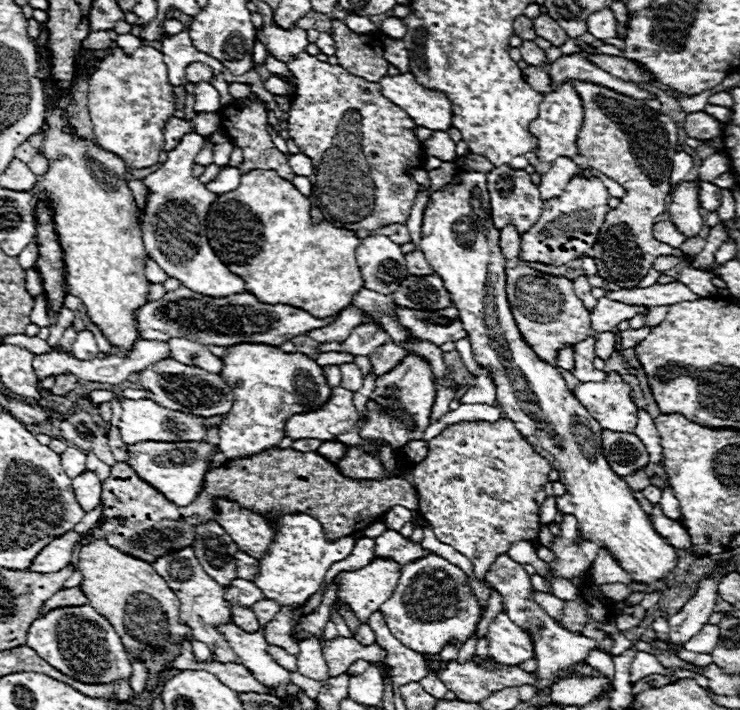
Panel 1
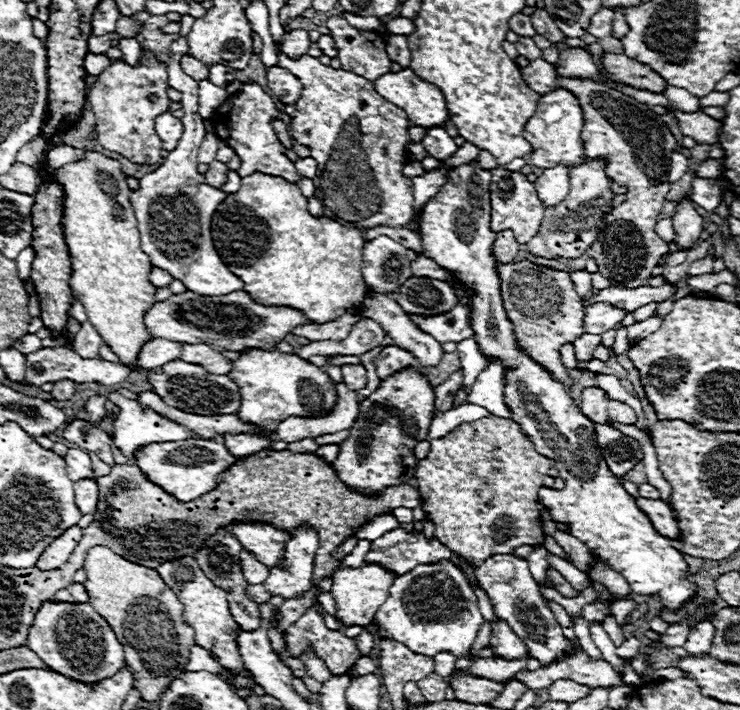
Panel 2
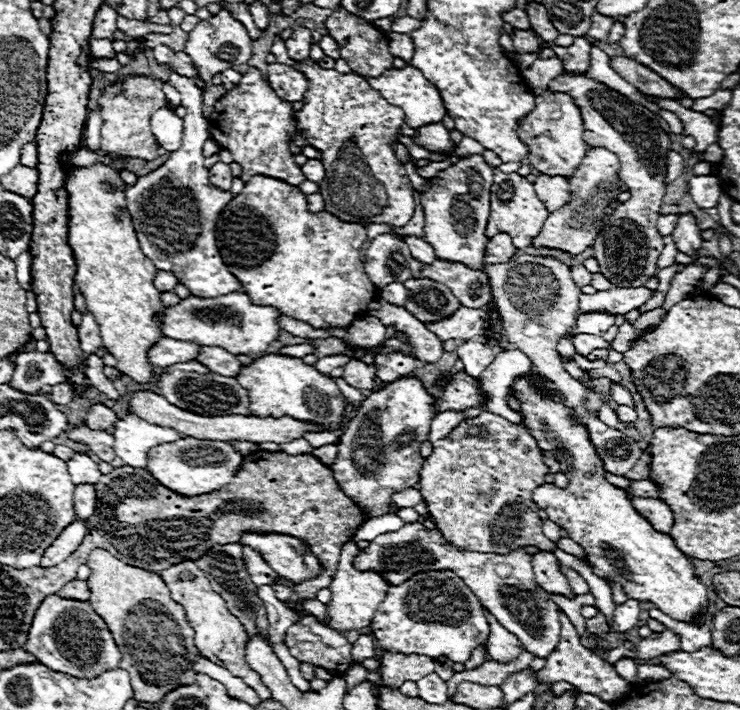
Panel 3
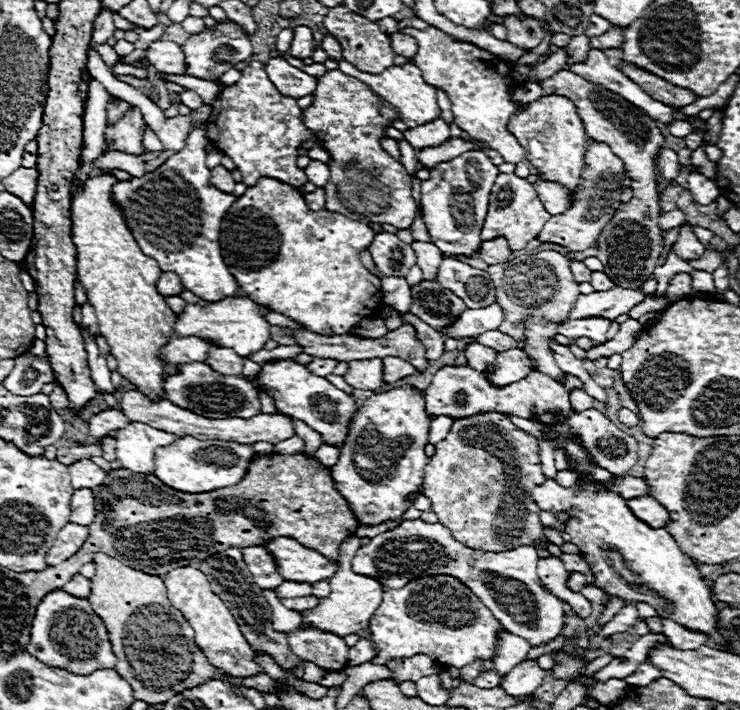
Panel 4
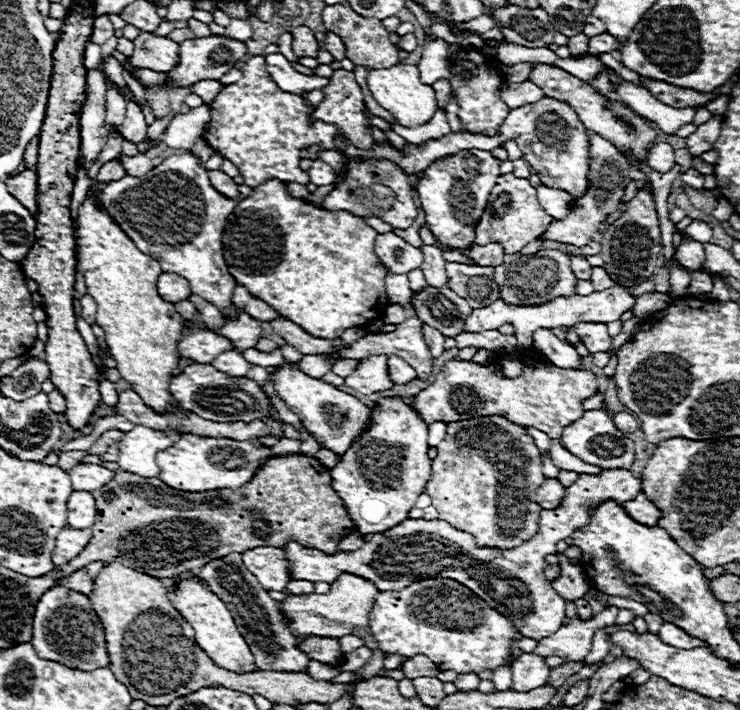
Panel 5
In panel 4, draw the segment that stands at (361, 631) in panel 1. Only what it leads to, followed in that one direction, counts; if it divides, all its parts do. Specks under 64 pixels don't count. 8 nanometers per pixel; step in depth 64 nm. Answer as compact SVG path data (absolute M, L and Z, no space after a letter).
M360 638L360 640L356 642L356 646L350 648L350 654L348 654L350 664L348 664L348 666L360 666L360 664L372 660L374 656L376 656L376 650L374 650L372 642L370 642L368 638Z

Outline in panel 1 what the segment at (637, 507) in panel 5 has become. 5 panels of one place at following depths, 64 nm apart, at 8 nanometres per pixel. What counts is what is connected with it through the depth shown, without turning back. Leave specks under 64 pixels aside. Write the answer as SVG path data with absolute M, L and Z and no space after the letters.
M656 504L654 506L654 530L670 544L670 546L674 546L674 548L680 548L680 550L686 550L688 554L692 554L692 542L690 542L690 536L688 536L688 532L678 524L678 522L674 522L674 520L670 520L670 518L666 518L664 514L662 514L662 510L660 510L660 506Z

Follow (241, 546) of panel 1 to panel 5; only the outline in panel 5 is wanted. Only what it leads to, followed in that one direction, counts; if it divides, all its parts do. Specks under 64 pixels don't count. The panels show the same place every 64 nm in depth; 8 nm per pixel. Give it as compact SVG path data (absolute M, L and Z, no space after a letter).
M604 470L600 476L578 474L578 480L566 488L564 502L556 510L540 510L540 530L528 542L510 548L478 548L474 538L448 526L444 520L404 520L402 524L374 534L360 550L352 554L336 552L328 556L314 548L304 548L296 542L288 542L282 550L288 558L292 580L310 582L334 582L342 572L368 578L376 584L380 592L402 590L404 586L418 582L420 578L456 578L460 584L468 586L476 596L486 600L496 612L506 616L516 630L532 640L542 640L552 636L564 622L566 600L556 594L542 574L546 564L544 556L554 554L558 540L564 540L578 526L588 524L588 508L604 498L616 498L616 502L626 502L642 492L642 482L630 470Z

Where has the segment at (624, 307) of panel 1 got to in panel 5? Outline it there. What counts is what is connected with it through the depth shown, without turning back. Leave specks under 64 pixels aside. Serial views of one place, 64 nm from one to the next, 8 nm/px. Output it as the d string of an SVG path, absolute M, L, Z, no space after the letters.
M578 322L574 326L560 326L564 332L574 330L580 340L586 344L588 352L606 352L612 338L608 336L608 326L604 322Z

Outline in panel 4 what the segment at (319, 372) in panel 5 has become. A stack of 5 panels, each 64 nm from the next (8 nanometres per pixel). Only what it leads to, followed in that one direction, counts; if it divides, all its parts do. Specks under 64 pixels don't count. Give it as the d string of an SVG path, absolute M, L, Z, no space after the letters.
M312 358L312 362L306 364L306 368L316 376L328 376L336 366L338 366L338 360L332 360L332 358Z

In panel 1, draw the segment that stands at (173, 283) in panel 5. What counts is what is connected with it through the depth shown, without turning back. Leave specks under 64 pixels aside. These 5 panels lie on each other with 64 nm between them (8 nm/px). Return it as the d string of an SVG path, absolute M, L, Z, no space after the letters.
M146 256L146 278L150 280L150 282L154 282L154 284L162 284L168 276L166 276L166 272L150 258L150 256Z

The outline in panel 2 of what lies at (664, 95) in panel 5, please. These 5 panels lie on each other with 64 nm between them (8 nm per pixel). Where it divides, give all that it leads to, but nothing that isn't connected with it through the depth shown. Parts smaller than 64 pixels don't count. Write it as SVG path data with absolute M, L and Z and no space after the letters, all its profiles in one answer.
M604 54L602 66L616 80L630 84L634 88L662 92L666 86L666 82L654 70L650 70L648 66L640 66L640 62L632 62L632 58L624 54Z

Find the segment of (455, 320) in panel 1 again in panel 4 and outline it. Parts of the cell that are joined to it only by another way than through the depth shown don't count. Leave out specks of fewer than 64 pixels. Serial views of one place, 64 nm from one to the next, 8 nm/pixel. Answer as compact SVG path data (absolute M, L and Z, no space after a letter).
M496 302L492 306L478 308L478 310L466 308L456 318L456 322L452 322L442 332L442 336L444 338L474 338L474 336L480 336L488 330L496 330L502 324L502 320L504 320L502 308Z

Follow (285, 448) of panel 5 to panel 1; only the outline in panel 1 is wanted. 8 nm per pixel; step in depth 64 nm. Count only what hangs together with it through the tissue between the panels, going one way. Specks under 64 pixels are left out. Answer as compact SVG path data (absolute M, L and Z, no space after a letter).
M304 438L304 440L296 440L294 444L292 444L292 448L294 450L298 450L298 452L316 452L318 448L320 448L320 440L310 440L310 438Z

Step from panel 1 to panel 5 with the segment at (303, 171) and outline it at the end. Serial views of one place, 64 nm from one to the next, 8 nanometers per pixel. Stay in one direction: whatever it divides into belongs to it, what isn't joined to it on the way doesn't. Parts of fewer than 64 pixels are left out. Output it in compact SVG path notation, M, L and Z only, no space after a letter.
M314 160L310 170L308 170L308 176L310 176L310 182L316 184L316 186L328 186L334 182L334 170L322 162L322 160Z

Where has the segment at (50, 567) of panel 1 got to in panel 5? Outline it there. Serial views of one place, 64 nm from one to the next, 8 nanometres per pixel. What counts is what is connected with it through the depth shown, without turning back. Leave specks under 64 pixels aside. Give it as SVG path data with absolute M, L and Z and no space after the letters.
M62 528L58 538L56 538L56 548L52 552L52 562L56 566L60 564L68 564L72 558L76 558L76 554L80 554L80 550L84 550L84 546L88 544L88 540L92 538L92 530L74 530L74 528Z

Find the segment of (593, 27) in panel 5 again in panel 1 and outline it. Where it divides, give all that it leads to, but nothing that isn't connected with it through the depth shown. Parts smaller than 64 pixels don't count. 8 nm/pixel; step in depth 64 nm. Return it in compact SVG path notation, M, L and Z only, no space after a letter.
M610 8L598 10L596 14L588 16L588 32L598 38L598 40L606 40L606 38L618 38L618 20L614 18Z

